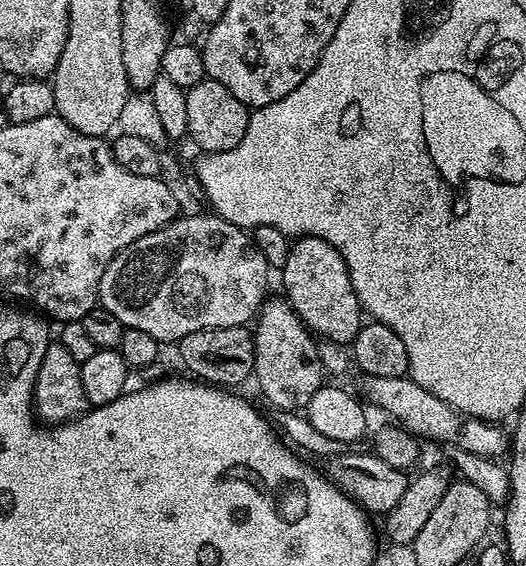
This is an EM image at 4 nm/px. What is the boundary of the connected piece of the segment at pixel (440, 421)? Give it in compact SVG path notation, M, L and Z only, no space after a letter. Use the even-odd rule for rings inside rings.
M371 373L366 376L363 383L363 391L381 407L387 414L392 415L392 420L401 424L407 431L424 440L436 439L439 443L451 445L458 440L465 445L469 453L479 454L483 458L498 460L506 456L509 451L509 435L502 431L500 424L485 419L468 418L466 422L452 409L441 397L429 393L421 385L417 385L414 379L407 375L384 375L382 373ZM463 423L467 423L463 427ZM459 435L459 439L457 438ZM503 455L503 456L499 456Z

